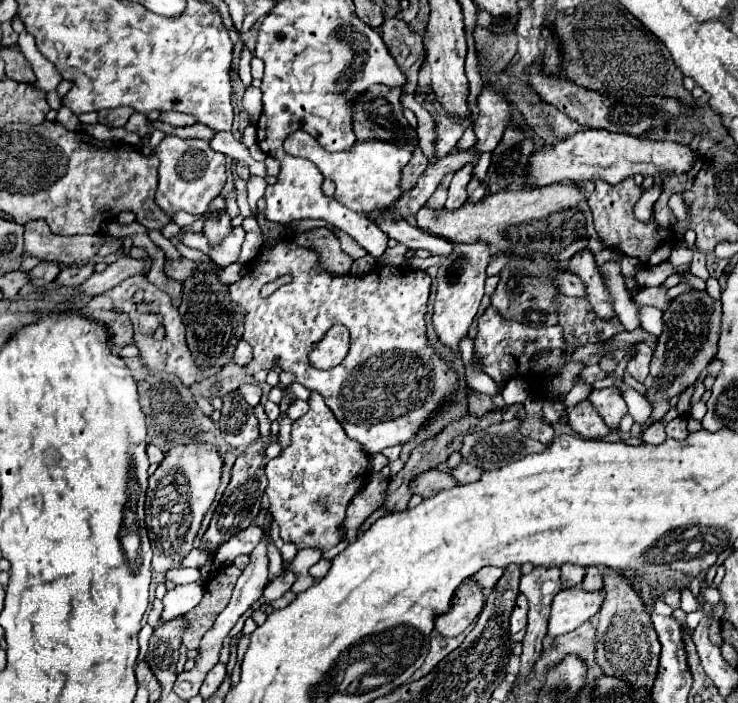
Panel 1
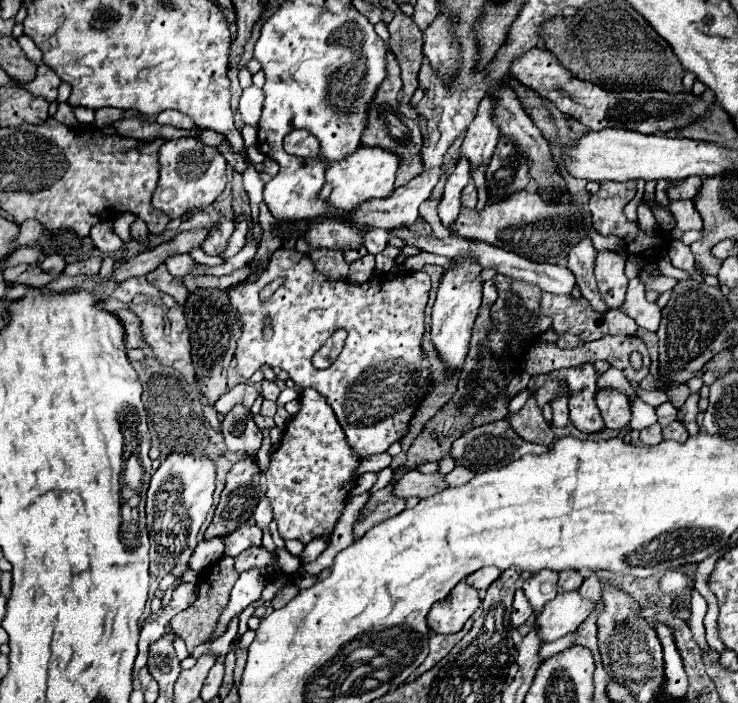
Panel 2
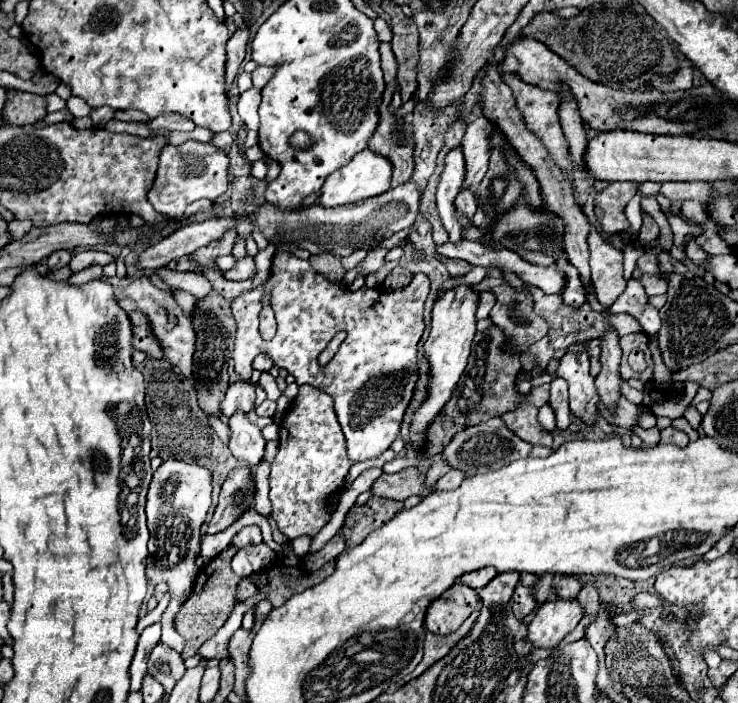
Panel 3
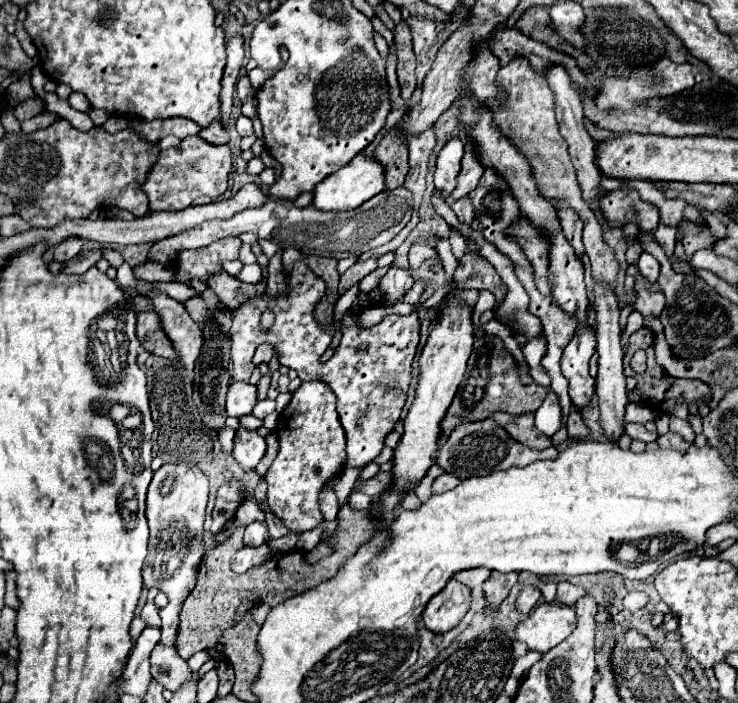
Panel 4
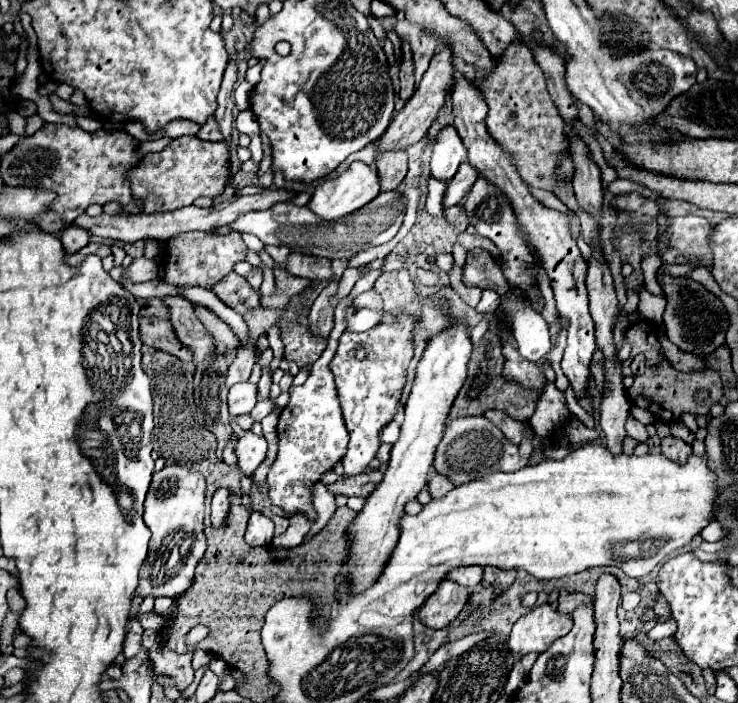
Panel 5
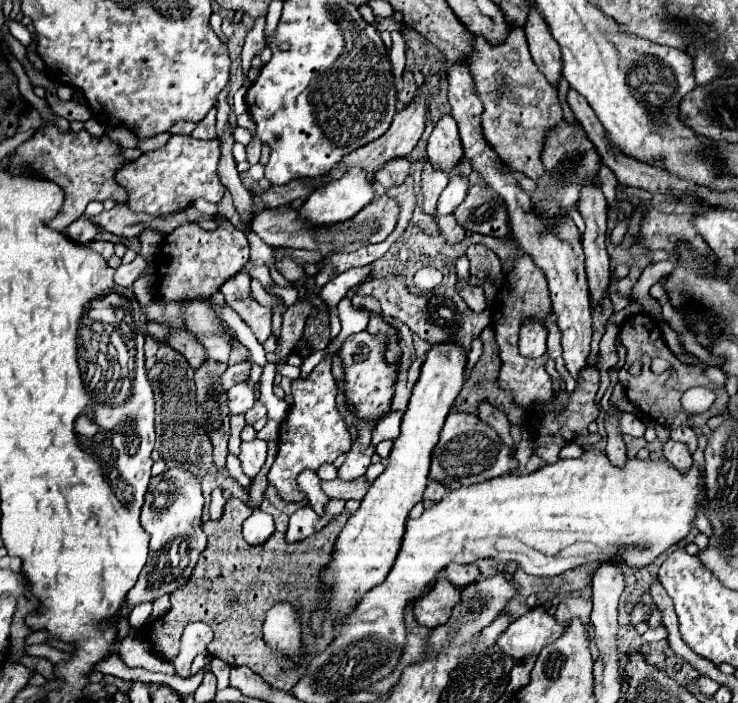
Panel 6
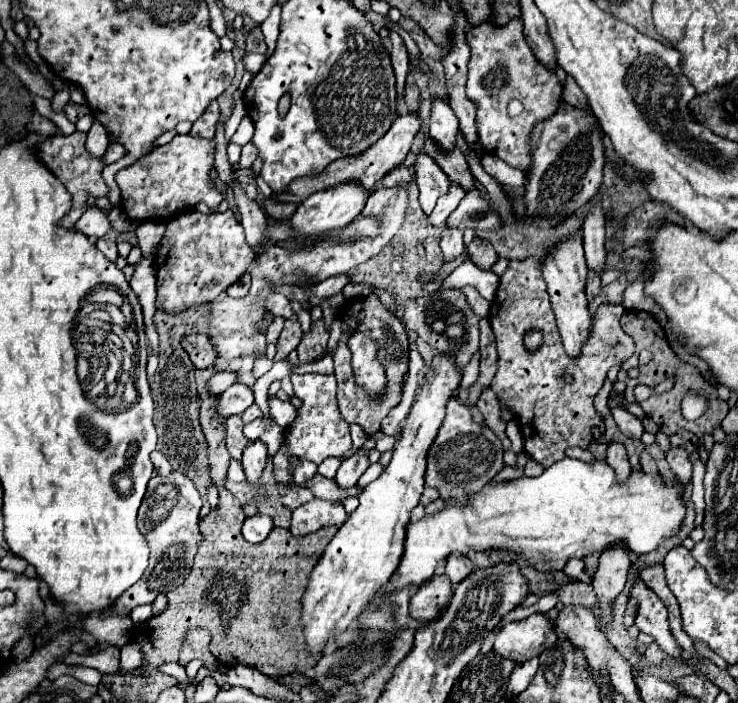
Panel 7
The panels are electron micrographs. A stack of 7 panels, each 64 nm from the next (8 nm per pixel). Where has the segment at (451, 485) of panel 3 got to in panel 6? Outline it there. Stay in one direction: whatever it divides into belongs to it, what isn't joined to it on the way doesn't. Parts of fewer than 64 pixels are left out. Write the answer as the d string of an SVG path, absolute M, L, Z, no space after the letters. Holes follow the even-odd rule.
M428 482L426 490L424 490L424 498L438 502L438 500L442 500L442 498L444 498L444 494L446 494L446 492L448 492L448 488L444 488L442 484L430 484L430 482Z

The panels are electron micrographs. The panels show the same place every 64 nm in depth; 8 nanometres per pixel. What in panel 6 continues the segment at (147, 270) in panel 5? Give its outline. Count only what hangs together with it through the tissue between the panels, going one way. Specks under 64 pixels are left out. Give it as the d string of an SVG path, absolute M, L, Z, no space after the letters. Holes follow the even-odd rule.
M138 256L134 262L122 264L122 266L116 268L116 282L118 282L120 286L130 288L132 282L134 282L146 268L148 268L148 262L146 262L142 256Z

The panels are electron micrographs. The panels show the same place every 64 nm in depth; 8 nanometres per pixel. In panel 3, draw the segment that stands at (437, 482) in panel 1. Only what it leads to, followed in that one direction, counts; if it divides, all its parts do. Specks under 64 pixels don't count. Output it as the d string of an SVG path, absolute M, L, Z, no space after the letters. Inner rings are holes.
M406 468L398 474L382 474L370 488L374 496L384 496L392 500L406 500L408 496L428 496L434 488L424 488L424 474L416 468Z

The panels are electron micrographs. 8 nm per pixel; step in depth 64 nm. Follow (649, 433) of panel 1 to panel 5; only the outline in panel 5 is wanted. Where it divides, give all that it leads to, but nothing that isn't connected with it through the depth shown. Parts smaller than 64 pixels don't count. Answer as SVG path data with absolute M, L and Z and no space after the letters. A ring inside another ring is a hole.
M628 416L628 420L626 420L626 434L632 436L632 438L636 438L636 440L640 440L640 442L648 440L646 426L642 422L638 422L636 418L632 418L632 416Z

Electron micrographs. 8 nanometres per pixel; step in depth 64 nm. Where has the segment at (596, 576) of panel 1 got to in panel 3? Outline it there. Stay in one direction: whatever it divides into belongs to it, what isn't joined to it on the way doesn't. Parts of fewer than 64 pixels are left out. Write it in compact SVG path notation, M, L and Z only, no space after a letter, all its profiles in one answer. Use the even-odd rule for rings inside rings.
M584 584L584 588L578 594L578 602L584 608L584 616L592 616L600 610L600 598L592 584Z

